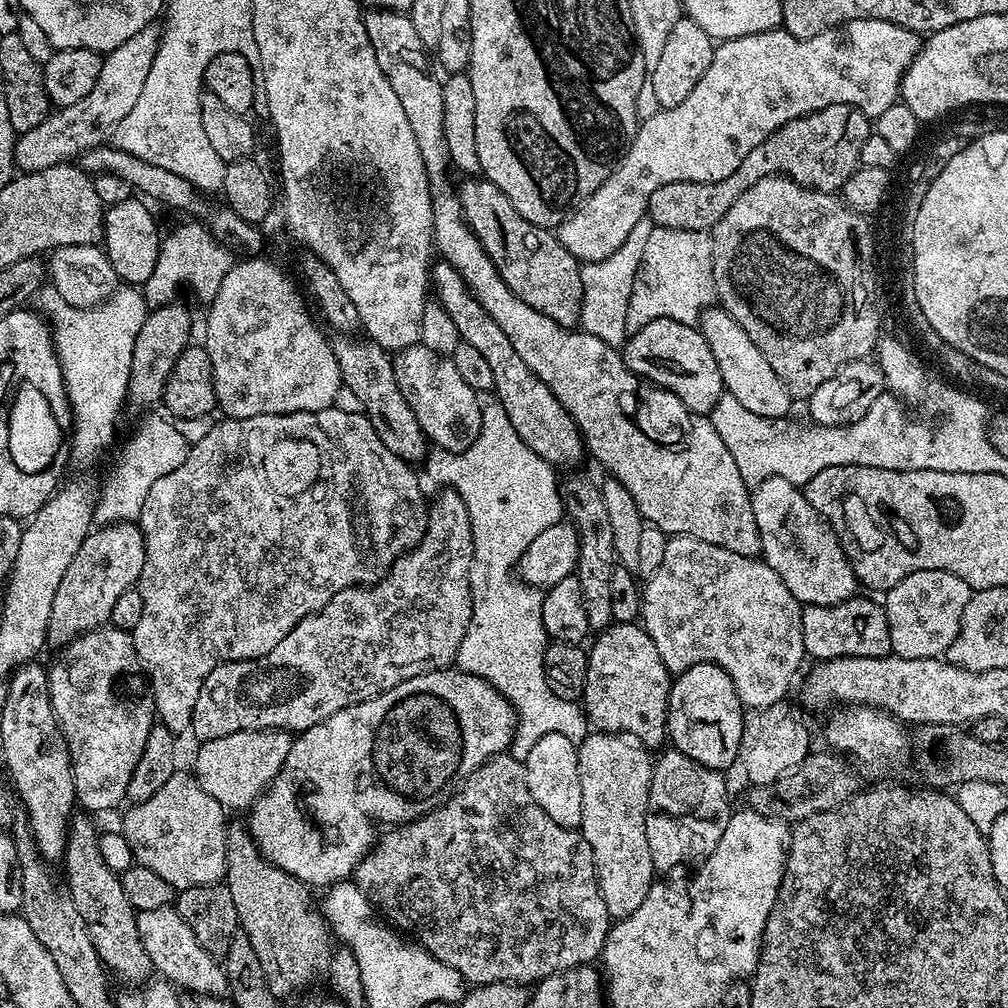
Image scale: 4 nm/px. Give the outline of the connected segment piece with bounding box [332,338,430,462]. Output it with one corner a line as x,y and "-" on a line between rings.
348,338
332,340
343,387
349,388
358,397
360,411
370,426
374,426
378,438
382,438
382,446
386,446
390,454
409,462
423,461
430,444
422,426
418,426
418,418
414,418
414,410
410,410
410,402
406,402
406,398
402,398
402,390
398,390
393,357
372,340
361,339
357,344
351,344

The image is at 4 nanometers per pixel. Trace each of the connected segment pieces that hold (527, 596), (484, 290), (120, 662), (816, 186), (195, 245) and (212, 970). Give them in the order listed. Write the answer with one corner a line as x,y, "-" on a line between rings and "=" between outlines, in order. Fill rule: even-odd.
498,402
485,403
480,409
480,435
464,452
446,452
443,450
432,450
427,453
427,463
440,464
440,472
449,480
451,487
462,498
462,502
466,502
466,510
470,514
470,530
474,538
474,554
470,562
470,590
472,591
472,617
470,618
470,626
466,630
466,638
462,638
462,646
458,646
458,654
454,661
455,667
461,672
469,672
478,678
488,680
490,686
494,686
506,697
512,704
512,708
516,711
516,733
512,736
510,745
511,755
517,758
523,758
530,754
530,749
534,747
534,742
538,742
538,738
546,738
546,734
566,734
566,738
574,741
581,741
590,731
590,725
584,715
583,707
577,701
563,700
558,698
558,694
554,694
554,690
550,690
550,686
546,686
546,674
544,673
544,650
548,647
550,641
544,632
542,626
542,602
544,601
544,592
541,589
534,588
530,584
525,584
519,579
514,578
514,569
519,565
522,554
526,550
526,546
530,546
530,542
534,542
534,538
538,538
538,534
542,534
542,530
546,530
546,526
554,526
561,523
562,517
565,515
566,509
564,501
560,499
560,484
556,475
557,469
551,464
547,464
542,458
538,458
538,454
534,454
534,450
530,450
530,446
526,446
526,442
522,442
522,438
518,438
518,430
514,430
514,426
510,426
510,418
506,418
506,410
=
373,8
364,12
364,25
370,46
374,46
374,58
378,58
378,66
382,66
386,82
390,82
394,94
398,94
398,103
402,105
402,111
410,122
410,131
418,141
418,154
432,188
432,238
435,251
461,275
462,282
482,309
486,310
486,314
498,322
502,334
510,338
510,346
518,350
518,358
530,366
539,380
550,386
554,398
562,402
580,428
585,449
590,456
608,474
620,480
626,490
630,490
630,498
638,502
638,510
651,527
668,533
669,537
693,536
702,542
734,550
734,554
759,557
760,535
752,517
749,485
745,484
742,474
738,474
734,457
730,455
730,450
726,450
722,438
718,438
718,430
714,430
711,419
691,412
673,392
634,376
624,365
623,355
602,342
602,338
594,338
594,334
583,330
564,328
554,322
554,318
538,314
534,306
526,306
526,302
522,302
522,298
518,298
514,290
502,282
494,262
468,228
457,189
454,184
452,188
452,180
448,177
450,161
446,150
446,134
442,130
442,80
436,77
437,69
430,63
429,49
425,48
422,38
418,38
414,22
405,13
391,12
389,8
=
101,626
65,644
59,649
57,656
60,657
57,658
56,665
48,668
48,689
56,721
70,754
76,802
88,814
108,812
120,803
125,803
130,774
134,774
134,766
138,766
138,758
142,758
142,750
146,750
146,738
154,723
153,709
147,703
144,705
136,700
123,700
116,693
116,679
127,668
135,669
138,664
132,638
120,628
=
835,104
817,112
808,112
786,122
777,132
770,134
766,142
754,146
754,150
742,158
742,166
738,166
730,178
722,178
722,182
666,182
666,186
658,186
658,190
650,194
647,219
658,228
708,232
736,199
754,186
754,182
777,174
789,176
815,192
839,193
850,174
861,167
862,146
869,134
869,117
848,104
=
208,226
203,228
176,228
172,233
165,235
160,242
158,250
158,262
154,262
154,270
150,278
142,285
144,300
149,309
161,308
163,304
169,303
183,284
189,284
192,292
203,302
211,302
214,294
218,294
218,286
222,286
222,278
232,268
234,263
233,249
220,243
212,235
=
158,906
158,910
137,911
136,926
138,938
142,938
142,946
146,946
146,954
150,954
153,969
163,979
181,989
184,987
184,990
192,994
221,998
229,995
228,979
221,961
206,950
202,950
198,938
194,938
194,930
190,930
190,926
182,922
175,907

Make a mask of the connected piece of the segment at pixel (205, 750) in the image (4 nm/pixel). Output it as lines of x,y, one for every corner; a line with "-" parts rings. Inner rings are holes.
246,730
226,734
226,738
203,741
196,752
196,780
225,810
255,804
256,797
272,783
290,754
293,737
279,730

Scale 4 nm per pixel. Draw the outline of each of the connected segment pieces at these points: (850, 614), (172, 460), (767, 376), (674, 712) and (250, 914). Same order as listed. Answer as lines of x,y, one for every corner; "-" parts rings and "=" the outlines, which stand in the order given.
863,594
830,606
807,605
802,611
802,642
805,653
816,662
843,656
878,658
892,652
883,603
875,604
=
160,416
146,417
137,426
136,433
125,442
108,481
104,488
102,484
96,497
94,520
97,525
135,521
140,515
146,494
150,494
150,486
154,486
154,482
158,482
162,474
170,474
170,470
176,470
178,466
182,466
182,462
186,462
190,447
188,440
178,434
171,419
=
709,306
700,317
698,327
710,346
710,354
714,354
714,362
718,362
727,395
738,398
750,414
765,416
773,422
789,415
787,412
794,407
794,401
786,386
782,386
782,378
774,374
770,362
762,358
762,350
750,342
750,336
738,326
738,322
734,322
734,318
730,318
728,312
719,306
=
699,664
690,666
673,679
668,695
668,730
667,739
672,740
671,747
677,752
694,758
707,768
728,770
737,763
742,742
742,722
745,707
740,703
730,682
730,674
717,664
=
243,823
227,825
226,834
226,883
230,895
234,898
234,906
240,919
239,931
250,938
250,946
254,946
254,954
258,954
258,962
262,962
262,970
266,974
266,982
270,986
270,994
277,998
292,996
303,988
308,988
316,979
321,979
322,970
327,969
332,961
334,937
329,924
324,921
324,913
319,907
312,905
309,885
294,878
286,870
274,866
260,853
260,847
254,842
252,833

